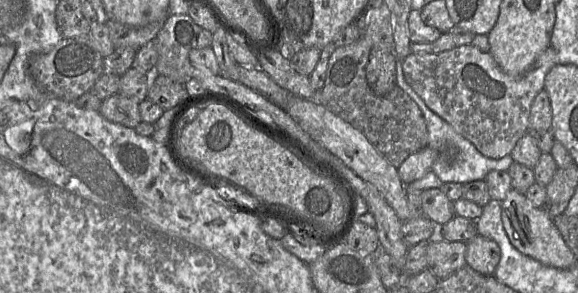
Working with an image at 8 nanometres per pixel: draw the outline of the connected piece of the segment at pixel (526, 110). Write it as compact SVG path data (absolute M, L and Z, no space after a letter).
M473 45L456 46L436 54L410 53L402 60L403 76L427 107L447 121L454 130L471 142L485 157L500 159L510 155L518 140L529 131L529 115L536 95L544 89L545 77L557 64L554 48L548 47L522 75L512 77L504 73L490 52L482 52Z

